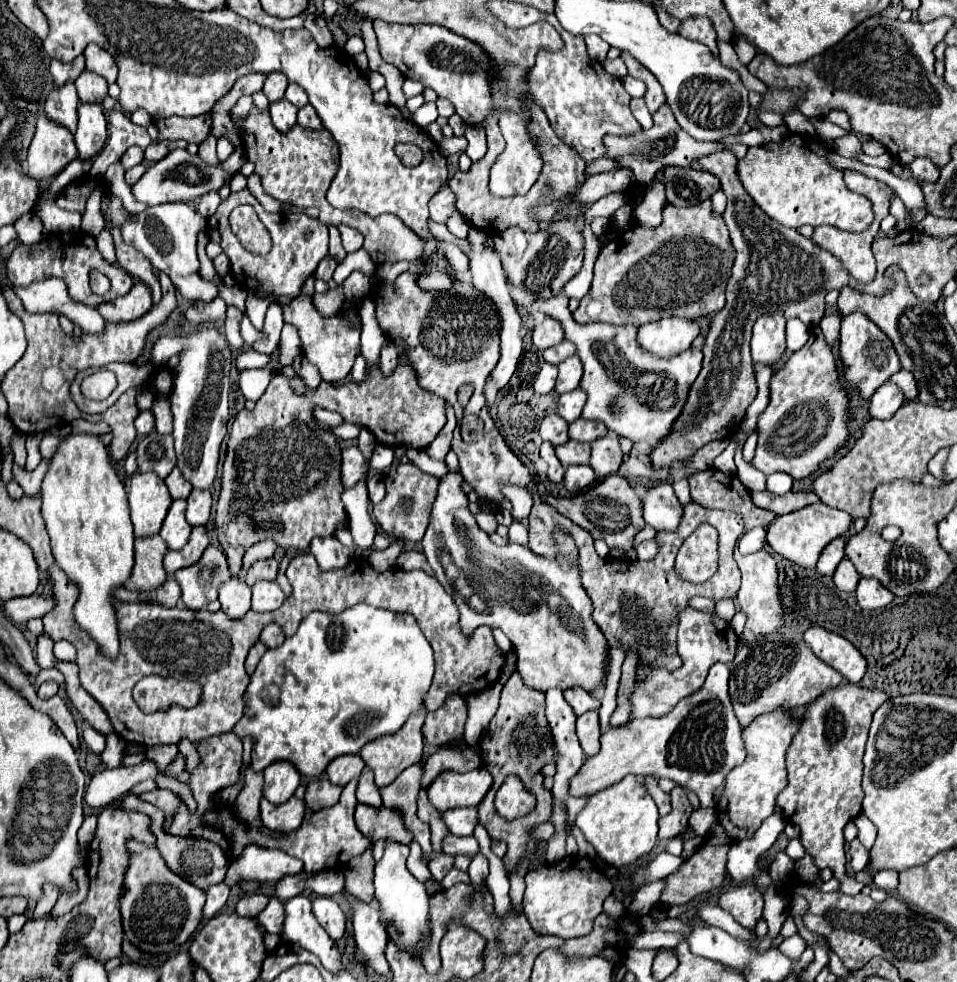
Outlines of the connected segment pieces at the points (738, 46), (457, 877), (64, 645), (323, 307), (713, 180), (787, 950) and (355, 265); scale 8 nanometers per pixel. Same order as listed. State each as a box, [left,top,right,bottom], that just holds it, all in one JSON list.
[[731,38,757,65],[441,866,471,889],[53,639,75,661],[313,287,343,317],[663,167,717,207],[779,935,805,961],[333,249,377,285]]

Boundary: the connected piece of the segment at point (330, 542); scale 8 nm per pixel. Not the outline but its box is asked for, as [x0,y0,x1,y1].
[309,537,351,571]

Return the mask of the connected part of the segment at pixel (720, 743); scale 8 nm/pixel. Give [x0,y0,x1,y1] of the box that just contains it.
[571,663,745,807]

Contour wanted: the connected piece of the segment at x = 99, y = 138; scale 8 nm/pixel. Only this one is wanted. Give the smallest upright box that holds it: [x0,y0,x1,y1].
[75,105,107,159]

